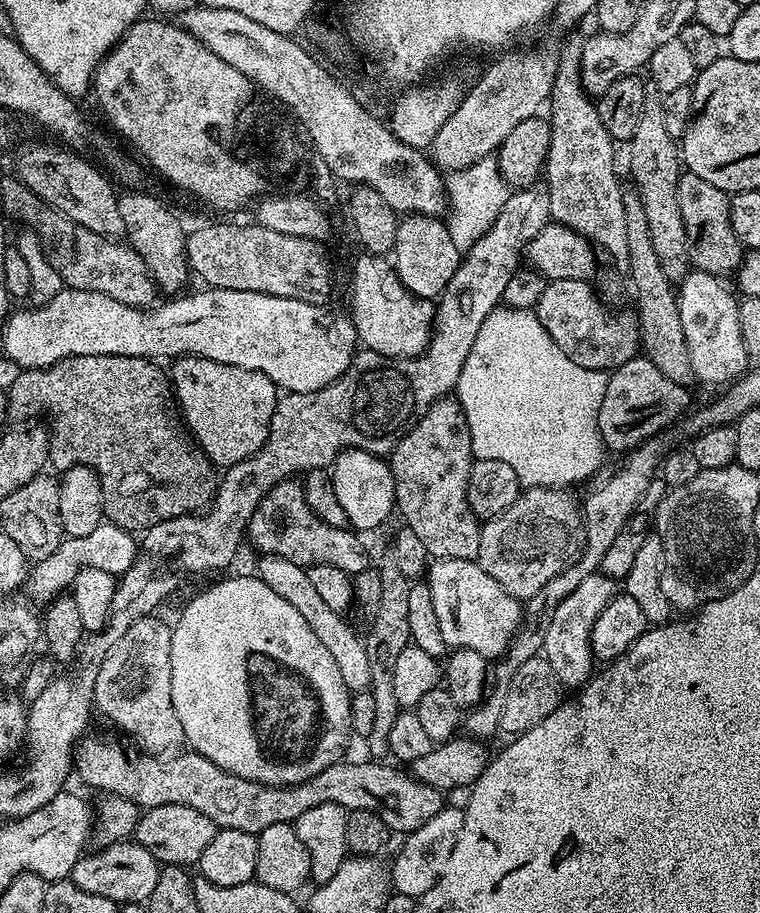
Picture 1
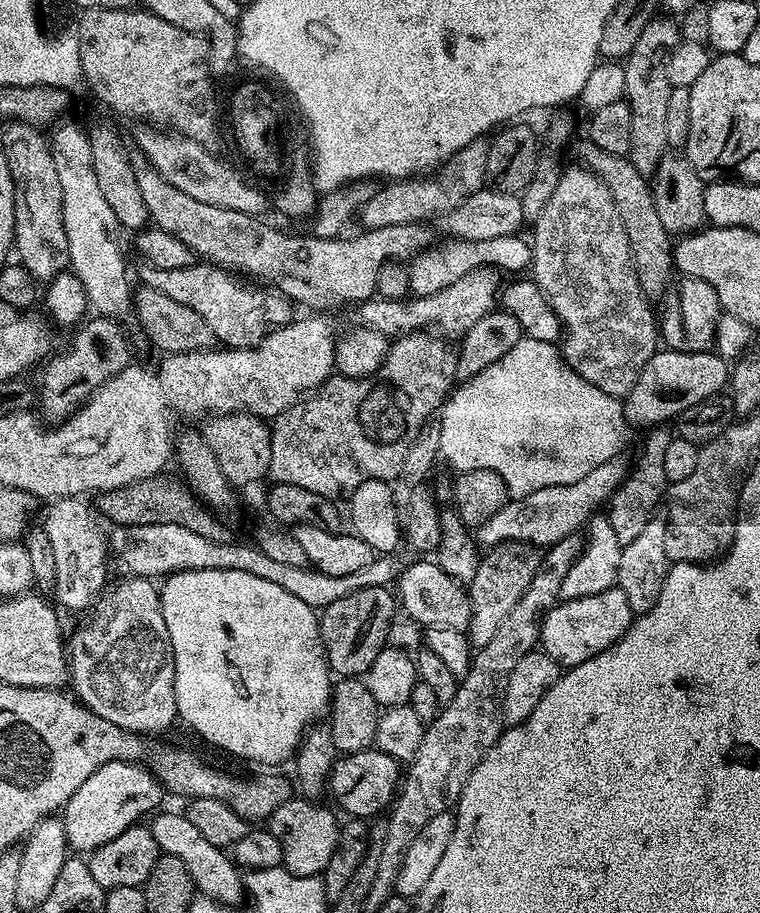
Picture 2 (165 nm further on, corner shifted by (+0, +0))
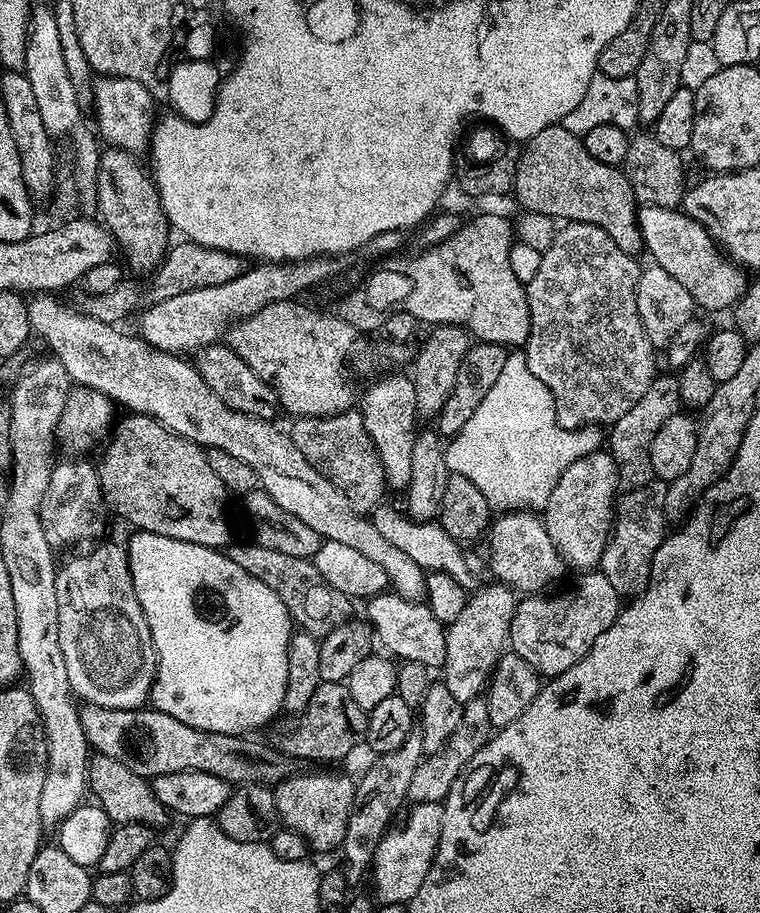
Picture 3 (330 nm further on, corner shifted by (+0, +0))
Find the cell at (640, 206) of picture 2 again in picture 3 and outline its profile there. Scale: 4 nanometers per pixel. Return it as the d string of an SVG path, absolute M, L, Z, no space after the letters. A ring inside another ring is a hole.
M561 124L540 130L534 138L525 141L516 164L512 192L524 212L546 214L557 222L598 222L610 234L614 246L627 256L636 258L644 252L644 239L634 219L638 207L636 196L623 171L591 157L583 139Z

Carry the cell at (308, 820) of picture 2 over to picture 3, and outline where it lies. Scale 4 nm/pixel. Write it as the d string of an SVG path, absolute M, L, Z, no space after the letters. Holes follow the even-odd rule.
M304 772L281 780L274 791L281 825L302 834L313 853L332 852L335 848L337 851L343 845L346 822L350 822L356 799L353 777L339 776L336 772Z

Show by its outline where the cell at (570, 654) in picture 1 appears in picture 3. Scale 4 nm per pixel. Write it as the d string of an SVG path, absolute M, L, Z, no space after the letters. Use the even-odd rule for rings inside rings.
M608 450L591 452L564 471L542 509L542 519L565 565L573 564L579 570L592 570L599 565L612 536L621 488L620 466Z

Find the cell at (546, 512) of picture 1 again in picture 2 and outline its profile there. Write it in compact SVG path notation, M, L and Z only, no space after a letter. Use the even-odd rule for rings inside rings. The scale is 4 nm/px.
M498 544L481 559L478 570L474 574L468 597L472 603L472 617L466 629L466 635L473 647L479 650L494 638L499 624L518 606L518 598L526 594L530 586L530 578L534 578L534 570L540 564L541 553L527 544Z

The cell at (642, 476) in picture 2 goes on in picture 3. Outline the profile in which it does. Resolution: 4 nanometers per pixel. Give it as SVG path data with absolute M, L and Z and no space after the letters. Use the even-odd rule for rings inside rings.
M660 374L650 382L650 390L646 390L646 394L642 394L642 398L638 398L638 402L634 402L634 406L611 425L609 432L612 433L609 436L607 433L606 444L620 466L621 481L629 489L640 488L654 479L650 466L650 442L654 442L654 434L658 434L658 430L662 430L662 426L666 426L670 417L677 415L681 408L677 377Z

